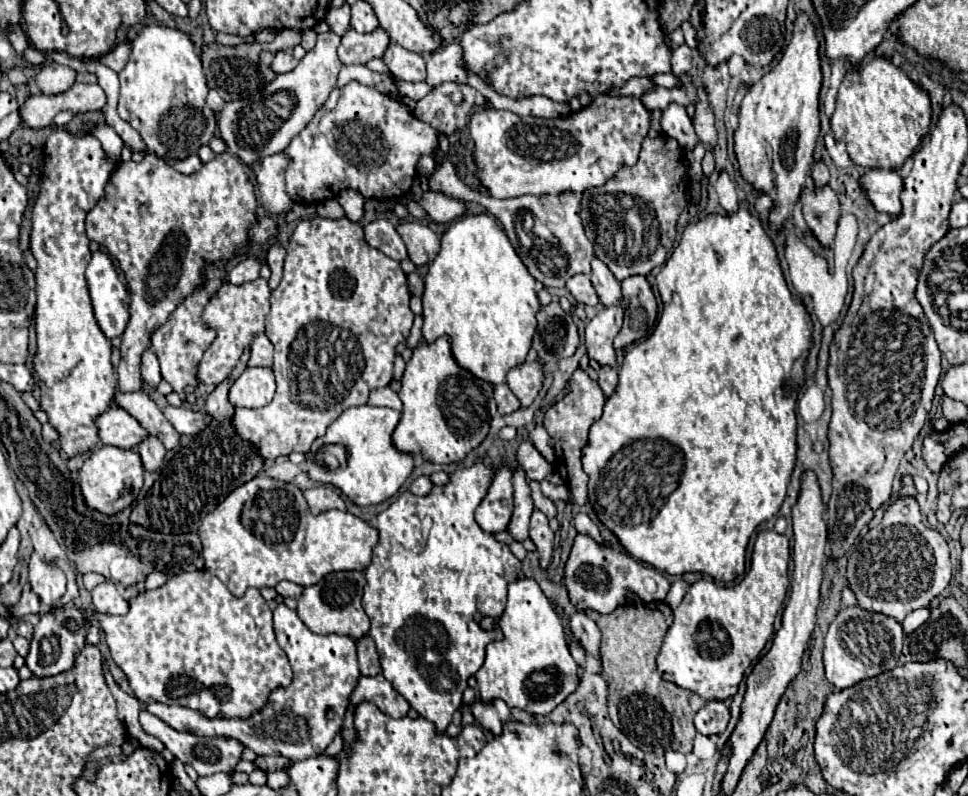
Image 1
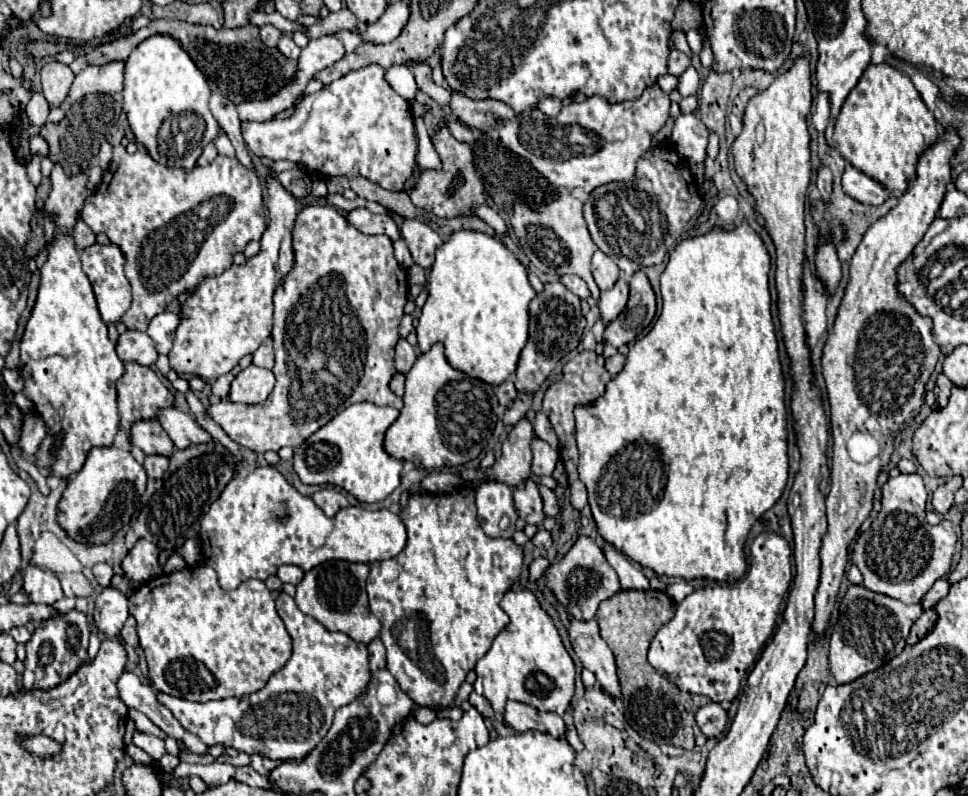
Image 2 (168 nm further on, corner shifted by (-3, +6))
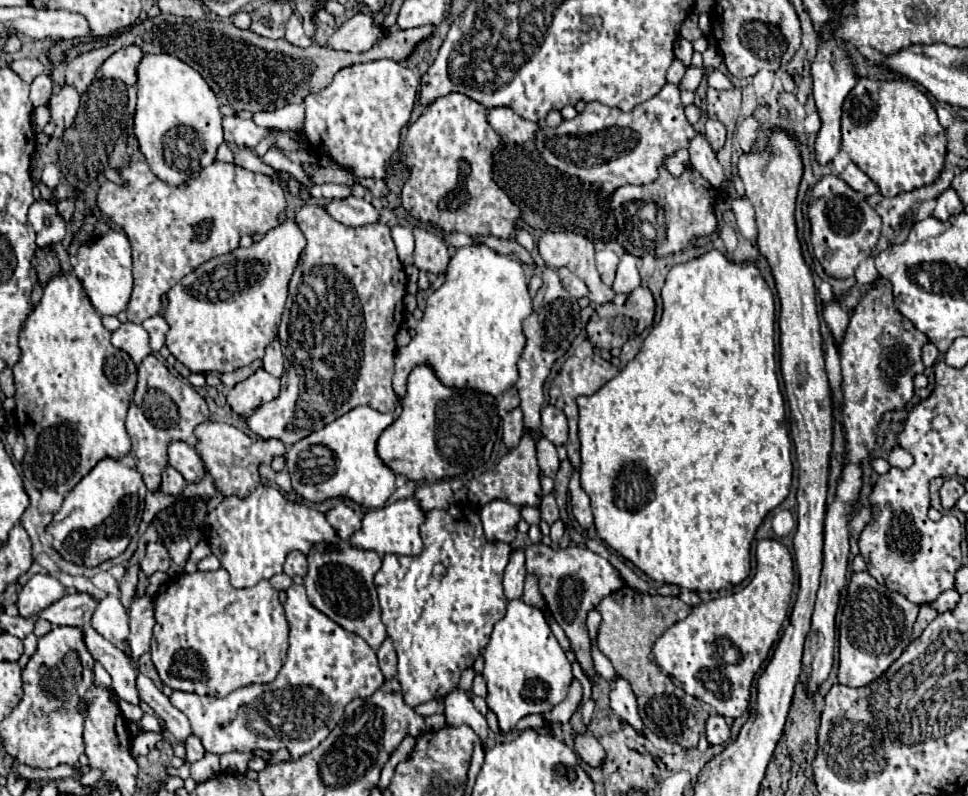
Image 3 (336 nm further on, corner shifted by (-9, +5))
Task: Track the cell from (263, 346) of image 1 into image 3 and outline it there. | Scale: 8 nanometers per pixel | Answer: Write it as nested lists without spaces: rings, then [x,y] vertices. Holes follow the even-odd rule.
[[[271,342],[267,348],[265,348],[265,356],[263,356],[263,368],[273,374],[273,376],[281,376],[283,374],[283,356],[281,356],[281,348],[279,348],[279,342]]]

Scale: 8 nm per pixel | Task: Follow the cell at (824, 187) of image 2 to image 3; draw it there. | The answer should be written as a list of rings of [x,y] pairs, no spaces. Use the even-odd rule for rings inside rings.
[[[835,174],[823,176],[813,186],[813,194],[809,200],[809,220],[811,220],[811,242],[815,256],[823,264],[825,272],[833,278],[853,276],[855,268],[875,248],[881,230],[881,218],[867,204],[865,196],[851,190]]]

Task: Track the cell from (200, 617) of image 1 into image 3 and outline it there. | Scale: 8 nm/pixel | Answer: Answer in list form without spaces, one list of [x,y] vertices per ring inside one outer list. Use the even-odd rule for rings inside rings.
[[[225,568],[215,572],[183,574],[155,598],[153,612],[155,632],[151,640],[151,658],[159,678],[171,690],[193,692],[199,696],[227,696],[243,686],[273,682],[287,660],[289,624],[277,590],[265,580],[251,588],[237,590],[229,584]]]

